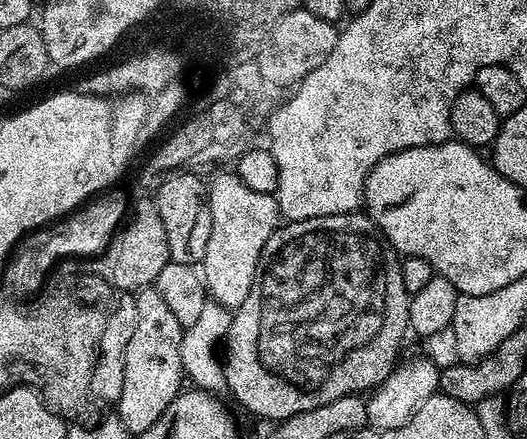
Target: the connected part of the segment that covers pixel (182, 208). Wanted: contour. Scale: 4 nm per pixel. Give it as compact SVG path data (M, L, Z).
M172 173L154 188L153 198L157 213L165 225L165 237L169 240L171 261L182 265L202 264L205 257L205 245L209 245L209 233L213 229L211 206L207 196L209 187L202 183L195 173Z

